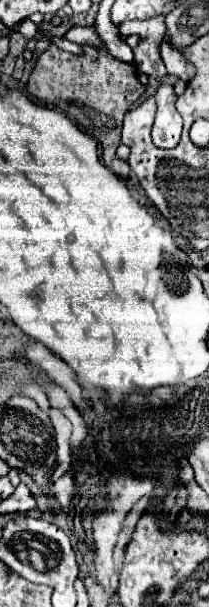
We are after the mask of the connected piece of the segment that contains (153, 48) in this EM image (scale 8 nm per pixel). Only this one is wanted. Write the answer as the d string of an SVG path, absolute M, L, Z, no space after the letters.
M164 18L158 20L146 20L146 22L124 22L120 24L120 34L126 38L128 34L138 34L140 42L136 46L136 68L142 70L148 78L166 80L166 68L160 58L160 44L164 42L166 30L164 30Z

